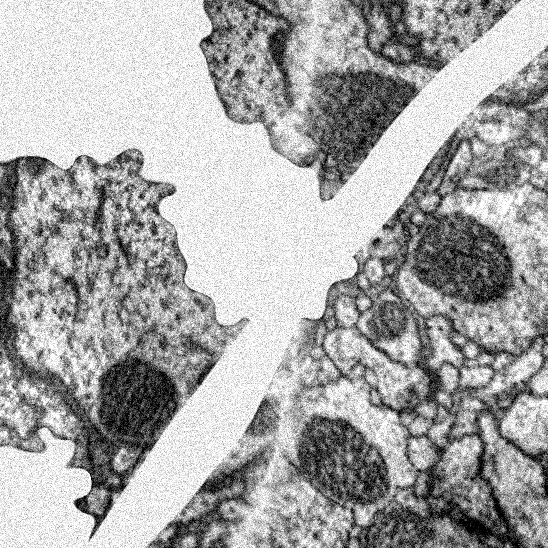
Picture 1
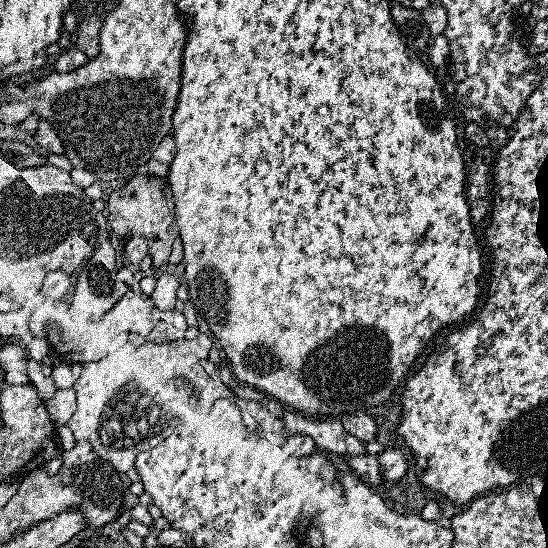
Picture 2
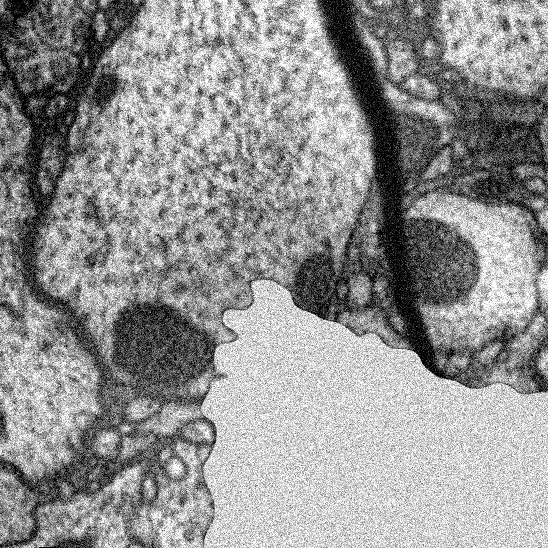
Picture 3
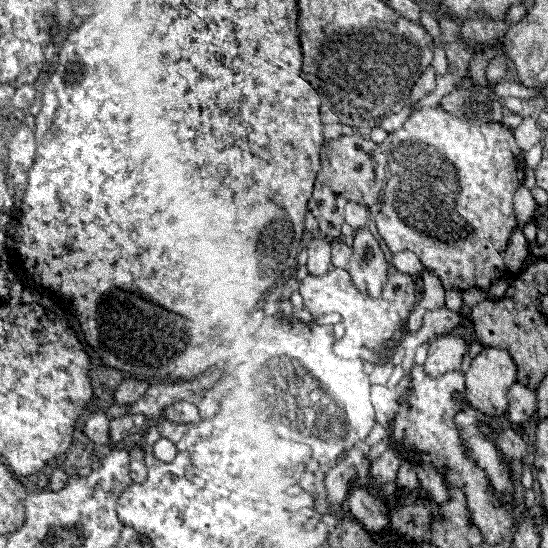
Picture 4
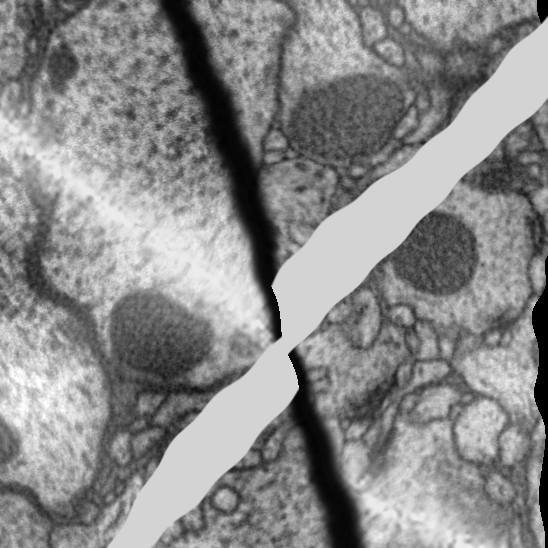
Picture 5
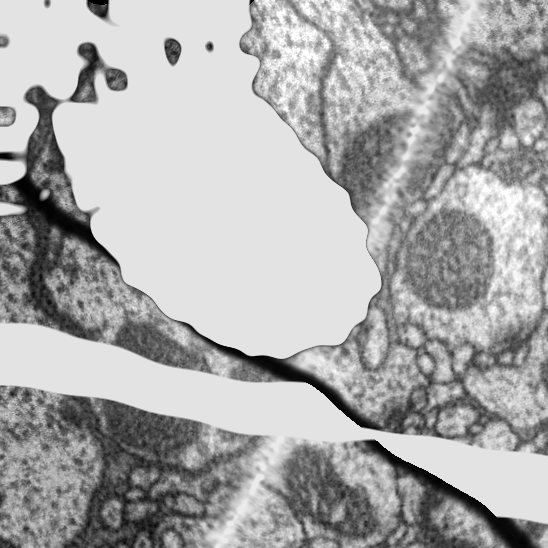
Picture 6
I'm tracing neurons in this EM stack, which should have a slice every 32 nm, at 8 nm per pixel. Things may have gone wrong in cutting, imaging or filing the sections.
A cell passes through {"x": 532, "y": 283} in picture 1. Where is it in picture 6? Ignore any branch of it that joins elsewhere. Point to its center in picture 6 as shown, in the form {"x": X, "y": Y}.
{"x": 498, "y": 308}

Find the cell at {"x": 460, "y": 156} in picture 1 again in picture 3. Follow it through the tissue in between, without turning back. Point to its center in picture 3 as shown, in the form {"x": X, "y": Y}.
{"x": 443, "y": 165}

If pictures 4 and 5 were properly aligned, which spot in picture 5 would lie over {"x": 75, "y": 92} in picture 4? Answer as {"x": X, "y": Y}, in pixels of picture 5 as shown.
{"x": 66, "y": 87}

